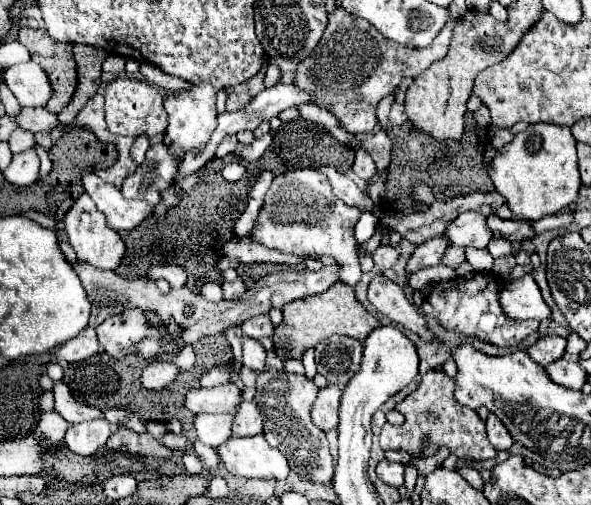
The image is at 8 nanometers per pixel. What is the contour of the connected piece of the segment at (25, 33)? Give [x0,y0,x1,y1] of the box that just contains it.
[18,28,78,114]

